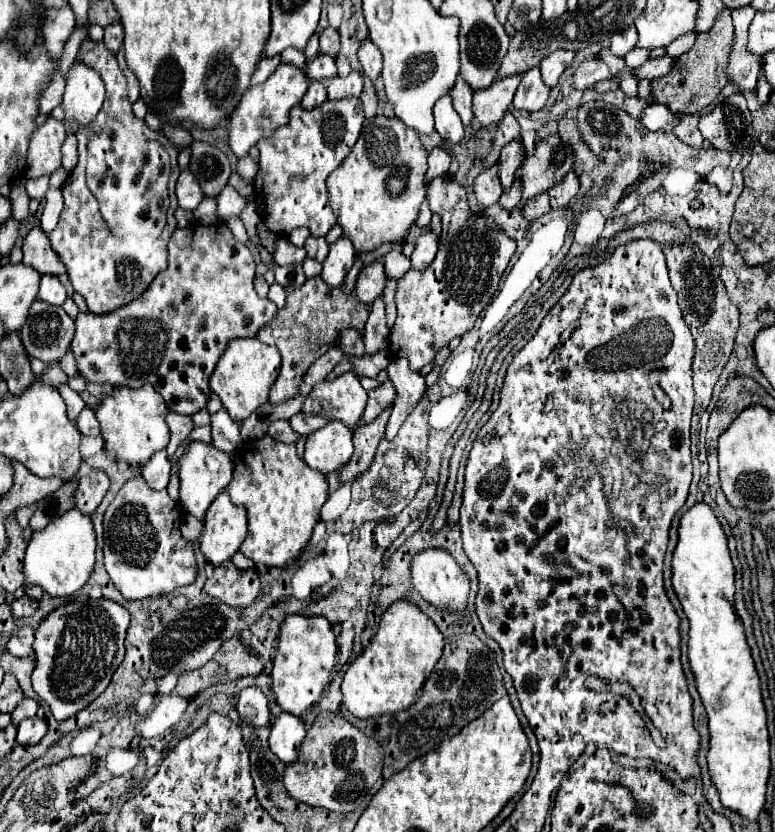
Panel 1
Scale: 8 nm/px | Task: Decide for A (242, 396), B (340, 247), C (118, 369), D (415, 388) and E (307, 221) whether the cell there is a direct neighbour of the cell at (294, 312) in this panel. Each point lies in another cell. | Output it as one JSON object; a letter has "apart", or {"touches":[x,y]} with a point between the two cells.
{"A":{"touches":[280,363]},"B":{"touches":[329,284]},"C":{"touches":[266,321]},"D":"apart","E":"apart"}

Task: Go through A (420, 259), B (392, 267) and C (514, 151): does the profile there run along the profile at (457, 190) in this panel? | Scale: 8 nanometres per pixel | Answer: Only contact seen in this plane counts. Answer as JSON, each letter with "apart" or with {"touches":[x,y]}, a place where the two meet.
{"A":{"touches":[432,259]},"B":{"touches":[404,273]},"C":"apart"}

